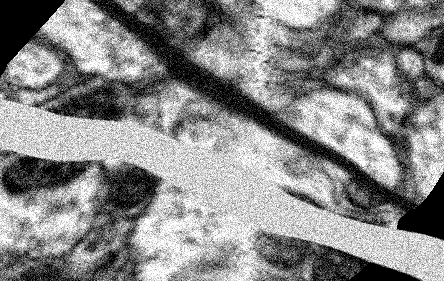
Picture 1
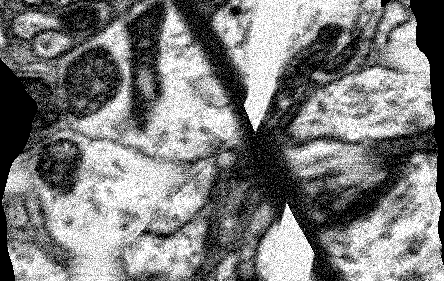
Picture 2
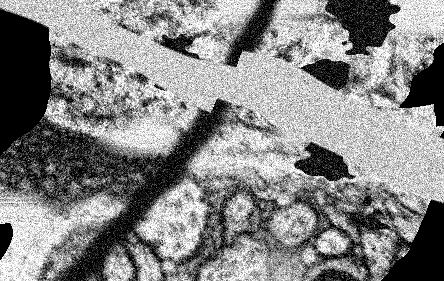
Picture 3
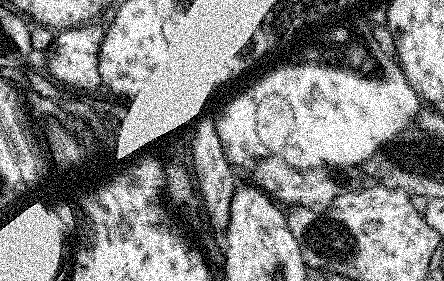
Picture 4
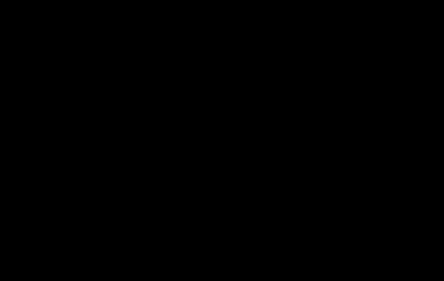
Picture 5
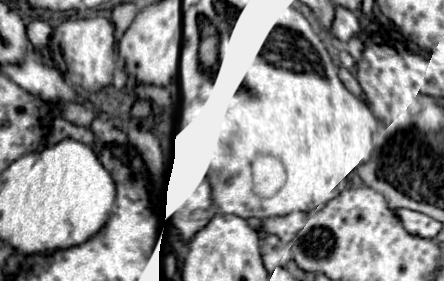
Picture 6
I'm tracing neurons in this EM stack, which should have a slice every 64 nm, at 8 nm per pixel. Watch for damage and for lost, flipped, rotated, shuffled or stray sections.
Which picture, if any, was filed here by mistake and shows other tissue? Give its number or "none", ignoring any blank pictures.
3

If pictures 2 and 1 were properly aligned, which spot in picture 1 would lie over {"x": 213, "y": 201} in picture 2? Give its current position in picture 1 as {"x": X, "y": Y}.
{"x": 321, "y": 85}

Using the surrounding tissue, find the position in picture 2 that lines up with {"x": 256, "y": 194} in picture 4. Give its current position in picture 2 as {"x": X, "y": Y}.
{"x": 285, "y": 117}

